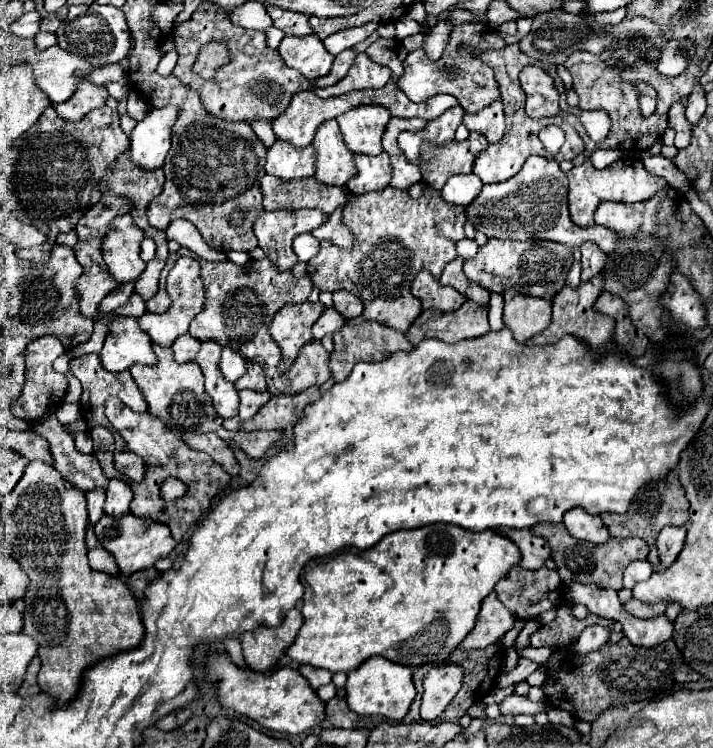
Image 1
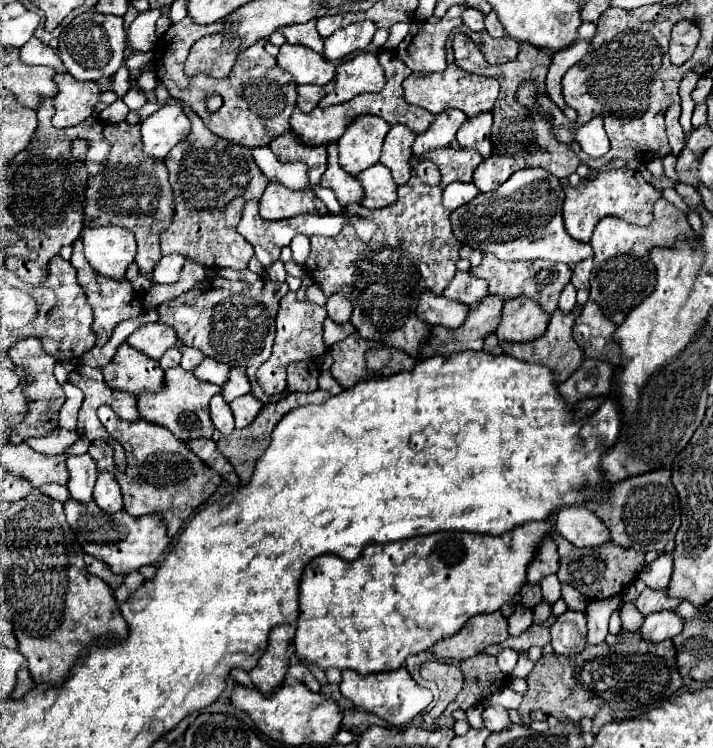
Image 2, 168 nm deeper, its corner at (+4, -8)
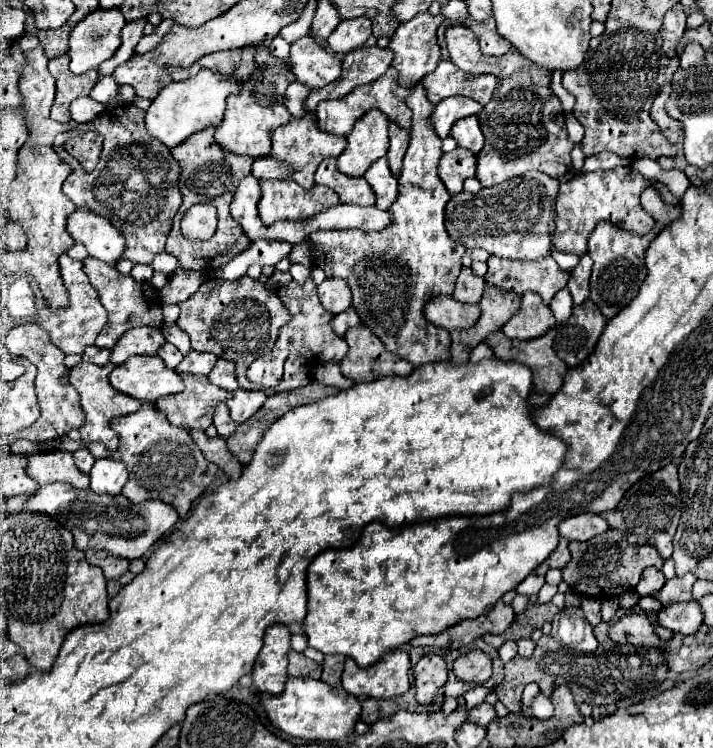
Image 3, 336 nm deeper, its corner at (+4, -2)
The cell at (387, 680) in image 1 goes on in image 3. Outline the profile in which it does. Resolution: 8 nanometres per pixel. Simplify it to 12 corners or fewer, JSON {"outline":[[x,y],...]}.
{"outline":[[389,650],[367,668],[345,660],[343,688],[357,698],[409,690],[409,654]]}

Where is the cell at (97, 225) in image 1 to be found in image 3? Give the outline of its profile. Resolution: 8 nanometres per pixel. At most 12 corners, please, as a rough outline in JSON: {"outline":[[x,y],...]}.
{"outline":[[87,258],[109,320],[95,346],[111,348],[135,326],[161,328],[161,294]]}

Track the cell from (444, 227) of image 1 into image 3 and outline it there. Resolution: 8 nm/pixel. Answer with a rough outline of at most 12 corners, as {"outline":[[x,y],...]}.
{"outline":[[423,84],[395,222],[315,232],[317,266],[353,290],[385,348],[413,364],[449,360],[451,334],[423,310],[455,290]]}

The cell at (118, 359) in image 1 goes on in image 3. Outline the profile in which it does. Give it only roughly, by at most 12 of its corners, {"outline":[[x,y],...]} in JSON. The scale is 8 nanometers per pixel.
{"outline":[[157,356],[129,358],[111,386],[141,402],[183,392]]}

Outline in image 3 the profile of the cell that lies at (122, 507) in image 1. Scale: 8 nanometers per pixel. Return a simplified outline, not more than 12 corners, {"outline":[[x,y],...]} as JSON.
{"outline":[[95,460],[93,492],[121,494],[129,472],[121,460]]}

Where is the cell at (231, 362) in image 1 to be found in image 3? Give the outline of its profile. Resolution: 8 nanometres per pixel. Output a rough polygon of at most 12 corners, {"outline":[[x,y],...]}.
{"outline":[[191,350],[177,374],[209,374],[217,356]]}

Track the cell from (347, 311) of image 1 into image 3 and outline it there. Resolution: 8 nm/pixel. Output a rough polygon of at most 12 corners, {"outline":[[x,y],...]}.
{"outline":[[343,278],[319,284],[319,300],[339,314],[351,306],[351,288]]}

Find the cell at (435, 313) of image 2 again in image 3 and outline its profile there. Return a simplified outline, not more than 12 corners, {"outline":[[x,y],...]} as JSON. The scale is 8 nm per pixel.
{"outline":[[439,296],[425,316],[439,328],[471,328],[479,320],[477,304]]}

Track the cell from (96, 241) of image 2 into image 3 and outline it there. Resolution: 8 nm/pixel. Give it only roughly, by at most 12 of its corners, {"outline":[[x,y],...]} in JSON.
{"outline":[[87,206],[67,218],[67,232],[89,256],[115,264],[123,234]]}

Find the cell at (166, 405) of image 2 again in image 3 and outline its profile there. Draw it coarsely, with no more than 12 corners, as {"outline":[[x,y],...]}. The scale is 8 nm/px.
{"outline":[[187,374],[183,394],[155,406],[173,426],[207,430],[233,392]]}

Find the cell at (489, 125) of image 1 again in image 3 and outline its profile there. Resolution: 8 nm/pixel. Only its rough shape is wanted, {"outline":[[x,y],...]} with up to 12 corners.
{"outline":[[467,116],[453,126],[457,146],[477,154],[483,134],[477,116]]}

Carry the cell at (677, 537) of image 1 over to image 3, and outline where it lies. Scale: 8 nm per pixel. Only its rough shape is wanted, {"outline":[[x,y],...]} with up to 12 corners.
{"outline":[[643,570],[635,592],[651,596],[665,584],[663,572]]}

